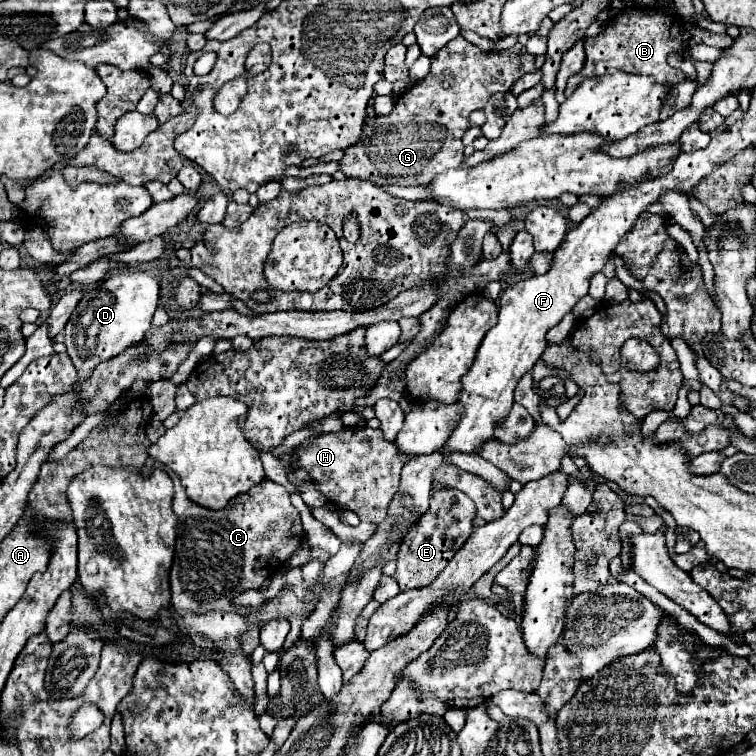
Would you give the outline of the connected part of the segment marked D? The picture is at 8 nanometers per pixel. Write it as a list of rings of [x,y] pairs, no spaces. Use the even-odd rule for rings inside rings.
[[[123,267],[85,289],[83,299],[77,303],[73,317],[67,321],[63,335],[67,353],[79,369],[81,377],[89,377],[97,363],[115,357],[129,345],[135,345],[151,329],[153,313],[159,305],[159,281],[137,267]]]

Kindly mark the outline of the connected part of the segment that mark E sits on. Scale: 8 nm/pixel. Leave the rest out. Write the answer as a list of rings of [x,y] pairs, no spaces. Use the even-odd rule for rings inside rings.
[[[449,487],[435,489],[425,517],[421,517],[417,529],[413,529],[413,533],[409,533],[409,537],[405,537],[405,541],[399,545],[397,571],[393,577],[397,579],[401,591],[429,585],[441,573],[441,569],[445,569],[455,551],[465,543],[465,537],[469,537],[473,531],[473,521],[475,505],[465,493]]]

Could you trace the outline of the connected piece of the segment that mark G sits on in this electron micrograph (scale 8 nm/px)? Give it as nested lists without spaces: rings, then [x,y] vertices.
[[[463,37],[449,41],[449,45],[445,45],[437,57],[431,57],[431,73],[397,97],[391,115],[367,119],[361,141],[345,151],[345,157],[341,159],[341,171],[347,177],[369,179],[371,183],[379,185],[427,185],[437,173],[463,163],[461,137],[469,129],[469,113],[483,109],[493,93],[509,91],[519,77],[531,71],[535,71],[535,57],[519,42],[509,49],[483,53]]]

